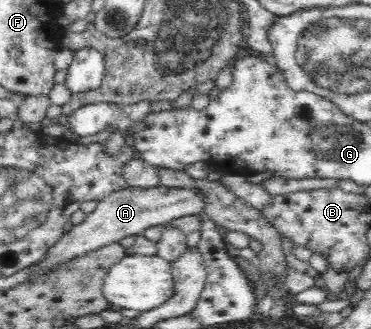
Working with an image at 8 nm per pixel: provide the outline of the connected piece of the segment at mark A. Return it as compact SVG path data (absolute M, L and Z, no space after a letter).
M129 186L127 189L114 191L99 201L96 209L86 214L84 221L67 227L62 239L48 249L45 254L46 259L35 267L30 276L44 275L46 271L52 271L54 267L58 267L66 261L108 246L110 243L117 243L125 237L142 235L145 229L163 226L170 220L188 215L198 215L198 213L203 215L204 205L206 205L206 196L198 189L178 189L164 186L146 189Z

